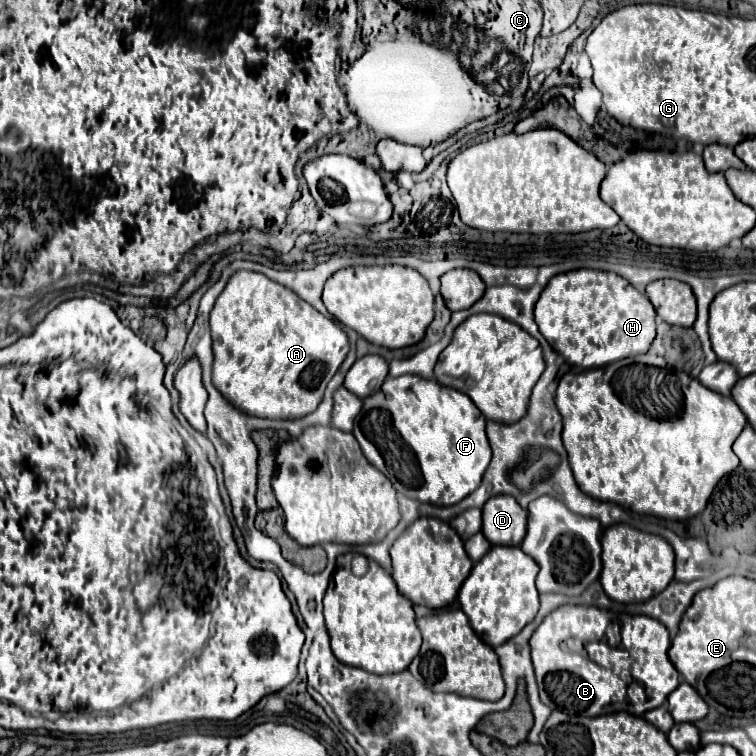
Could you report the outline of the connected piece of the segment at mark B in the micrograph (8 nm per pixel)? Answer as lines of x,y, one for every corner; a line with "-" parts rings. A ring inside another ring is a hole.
578,604
560,606
536,628
530,648
540,700
568,714
632,712
642,716
664,704
666,696
680,684
680,674
668,660
668,630
642,614
618,614

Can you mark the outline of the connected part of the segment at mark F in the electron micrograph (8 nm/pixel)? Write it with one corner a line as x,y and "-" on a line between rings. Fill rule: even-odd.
412,374
386,378
380,392
364,398
360,428
380,452
382,462
378,462
376,466
392,482
396,492
436,506
452,506
472,494
480,486
486,466
492,458
486,436
486,418
480,414
476,404
472,404
472,400
464,392

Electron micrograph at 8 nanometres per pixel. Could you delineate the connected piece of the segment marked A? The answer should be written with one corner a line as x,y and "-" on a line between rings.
238,270
230,276
212,308
210,328
214,348
212,382
218,384
220,392
236,408
260,418
292,420
314,412
322,400
328,380
336,374
348,354
348,336
332,318
320,314
296,292
260,272

